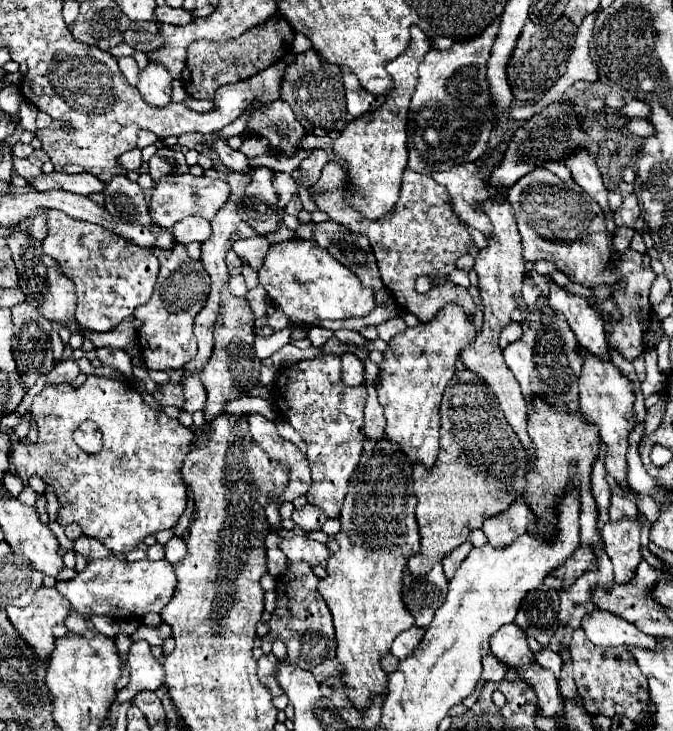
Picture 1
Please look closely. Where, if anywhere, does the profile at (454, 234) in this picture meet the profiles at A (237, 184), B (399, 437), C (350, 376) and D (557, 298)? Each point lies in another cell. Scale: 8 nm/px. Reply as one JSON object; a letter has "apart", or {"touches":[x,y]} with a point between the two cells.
{"A":"apart","B":{"touches":[449,305]},"C":"apart","D":"apart"}

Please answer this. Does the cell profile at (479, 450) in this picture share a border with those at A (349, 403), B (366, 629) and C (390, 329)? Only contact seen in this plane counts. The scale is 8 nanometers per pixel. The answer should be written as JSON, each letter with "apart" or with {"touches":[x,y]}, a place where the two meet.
{"A":"apart","B":{"touches":[415,516]},"C":"apart"}

